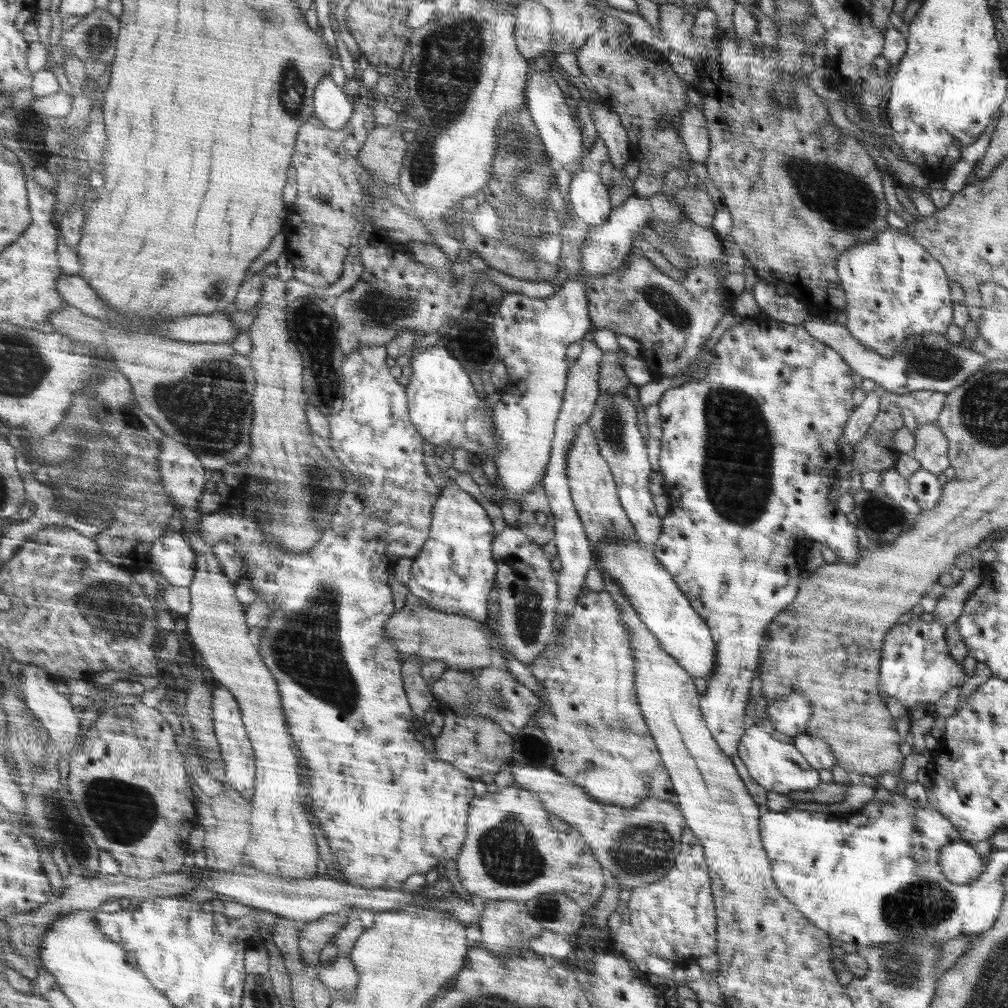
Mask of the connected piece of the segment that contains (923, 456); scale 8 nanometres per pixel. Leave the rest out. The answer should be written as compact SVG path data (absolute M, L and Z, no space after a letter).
M936 422L919 424L911 433L916 446L910 456L920 462L922 469L936 475L943 473L949 467L948 441Z

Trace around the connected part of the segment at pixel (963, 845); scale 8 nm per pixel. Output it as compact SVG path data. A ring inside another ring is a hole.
M960 840L939 852L939 867L952 884L970 884L983 874L986 864L970 842Z

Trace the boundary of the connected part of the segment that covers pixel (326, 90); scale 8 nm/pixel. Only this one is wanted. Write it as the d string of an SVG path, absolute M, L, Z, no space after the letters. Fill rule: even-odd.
M324 75L322 82L315 88L315 107L314 116L319 118L325 128L340 131L353 115L354 99L345 95L330 75Z

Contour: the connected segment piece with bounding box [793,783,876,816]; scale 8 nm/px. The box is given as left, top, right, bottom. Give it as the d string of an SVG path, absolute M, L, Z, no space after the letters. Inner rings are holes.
M865 784L852 785L849 787L847 797L842 802L833 802L824 804L821 802L798 802L793 807L797 810L808 812L822 812L830 816L838 813L856 812L860 810L864 804L875 798L876 789Z

